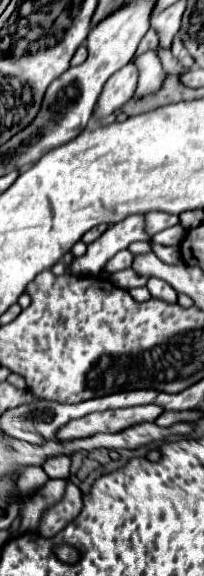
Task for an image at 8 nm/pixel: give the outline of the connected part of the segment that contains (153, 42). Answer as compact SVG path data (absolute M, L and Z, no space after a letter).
M150 28L150 30L146 32L146 36L142 38L142 42L140 42L140 46L138 46L134 58L138 58L140 54L144 54L144 52L148 52L148 50L154 50L156 46L158 46L158 36L156 36L156 32Z

